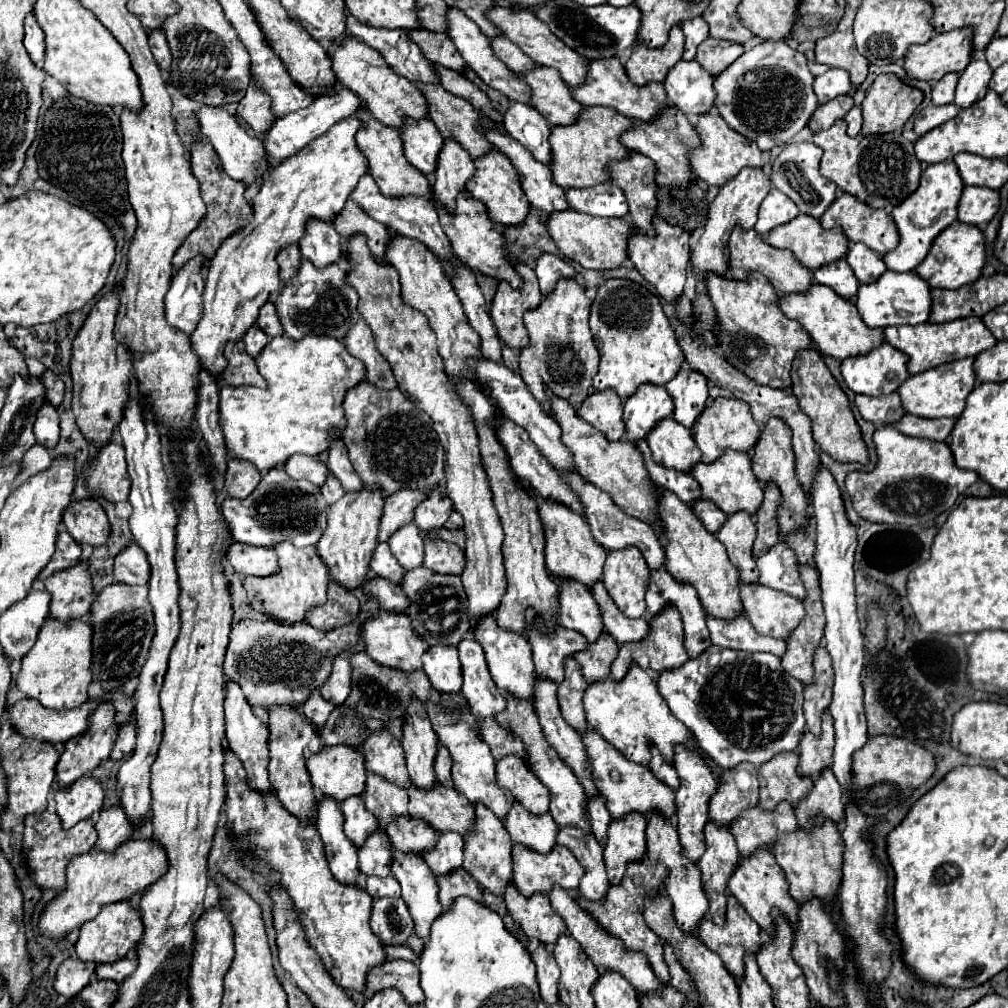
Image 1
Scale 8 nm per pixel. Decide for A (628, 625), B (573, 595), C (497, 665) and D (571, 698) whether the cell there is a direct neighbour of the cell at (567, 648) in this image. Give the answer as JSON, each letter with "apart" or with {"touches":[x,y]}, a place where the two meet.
{"A":"apart","B":{"touches":[576,631]},"C":{"touches":[531,657]},"D":{"touches":[564,670]}}

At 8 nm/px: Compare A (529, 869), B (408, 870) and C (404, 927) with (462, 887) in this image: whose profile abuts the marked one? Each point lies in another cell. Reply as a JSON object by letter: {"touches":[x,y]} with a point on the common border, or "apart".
{"A":"apart","B":{"touches":[438,894]},"C":"apart"}

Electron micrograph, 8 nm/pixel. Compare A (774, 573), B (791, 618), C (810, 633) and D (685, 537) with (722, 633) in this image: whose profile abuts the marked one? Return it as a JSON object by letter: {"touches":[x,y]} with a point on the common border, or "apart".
{"A":"apart","B":{"touches":[762,633]},"C":{"touches":[786,649]},"D":{"touches":[723,619]}}

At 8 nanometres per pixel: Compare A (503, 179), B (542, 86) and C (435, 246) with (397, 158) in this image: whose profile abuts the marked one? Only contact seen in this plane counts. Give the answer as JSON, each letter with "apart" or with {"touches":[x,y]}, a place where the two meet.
{"A":"apart","B":"apart","C":{"touches":[392,196]}}

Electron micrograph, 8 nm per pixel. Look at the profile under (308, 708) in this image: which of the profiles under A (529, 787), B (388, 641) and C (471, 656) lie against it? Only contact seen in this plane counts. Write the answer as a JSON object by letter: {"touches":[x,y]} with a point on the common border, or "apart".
{"A":"apart","B":"apart","C":"apart"}

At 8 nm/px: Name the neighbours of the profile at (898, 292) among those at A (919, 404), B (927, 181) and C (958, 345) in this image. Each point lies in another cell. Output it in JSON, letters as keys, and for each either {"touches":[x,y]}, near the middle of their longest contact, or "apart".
{"A":"apart","B":{"touches":[900,271]},"C":{"touches":[906,324]}}

